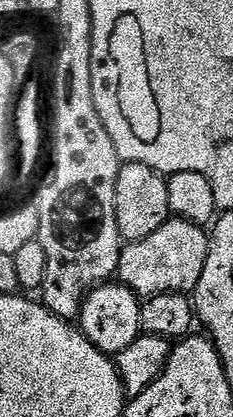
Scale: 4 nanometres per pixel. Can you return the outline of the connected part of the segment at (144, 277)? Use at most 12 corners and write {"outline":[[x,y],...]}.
{"outline":[[167,219],[126,243],[117,282],[139,297],[193,293],[206,227]]}

